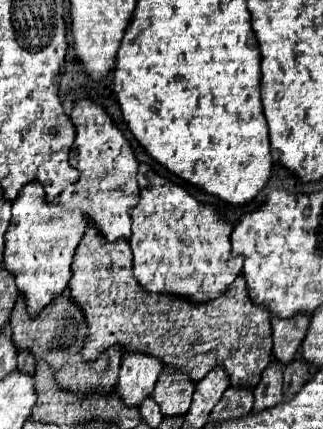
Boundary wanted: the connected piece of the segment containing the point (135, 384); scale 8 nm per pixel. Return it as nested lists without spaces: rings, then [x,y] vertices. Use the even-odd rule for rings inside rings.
[[[125,352],[115,394],[127,406],[139,406],[145,398],[153,394],[153,388],[161,370],[163,370],[163,364],[153,356],[147,356],[141,352]]]

